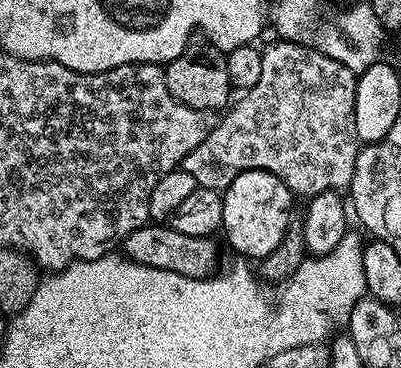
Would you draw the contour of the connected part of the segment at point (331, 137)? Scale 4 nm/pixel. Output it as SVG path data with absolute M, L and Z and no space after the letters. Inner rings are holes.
M275 40L272 46L264 45L262 51L261 77L257 84L253 84L253 88L240 97L243 99L239 103L236 101L222 115L224 118L216 126L214 123L208 129L205 140L185 156L181 168L193 176L196 187L204 186L220 192L246 170L268 170L281 179L295 196L310 196L326 190L346 191L353 180L353 168L361 149L355 127L357 75L345 64L331 58L330 53L310 50L303 42Z

